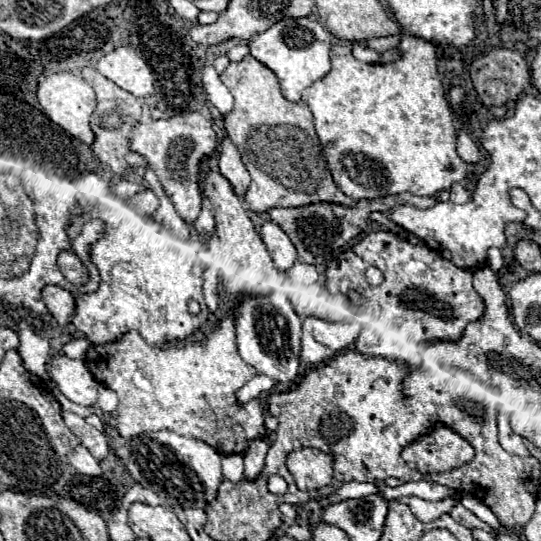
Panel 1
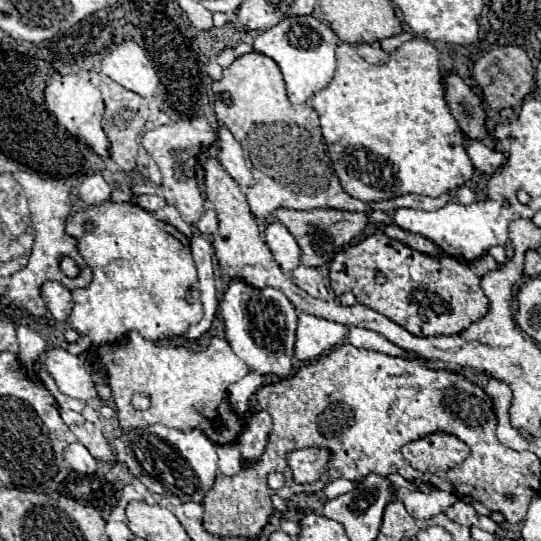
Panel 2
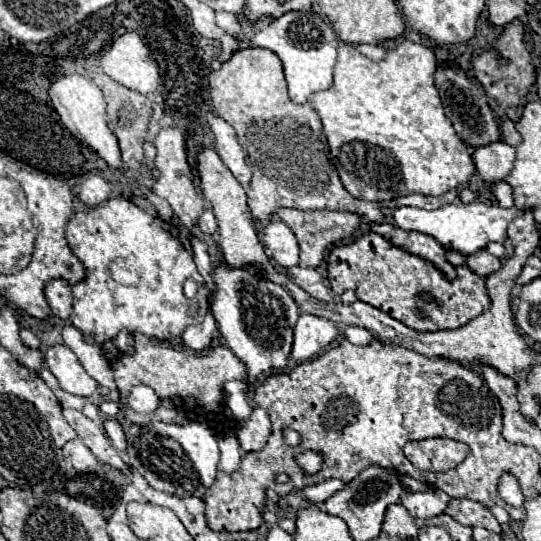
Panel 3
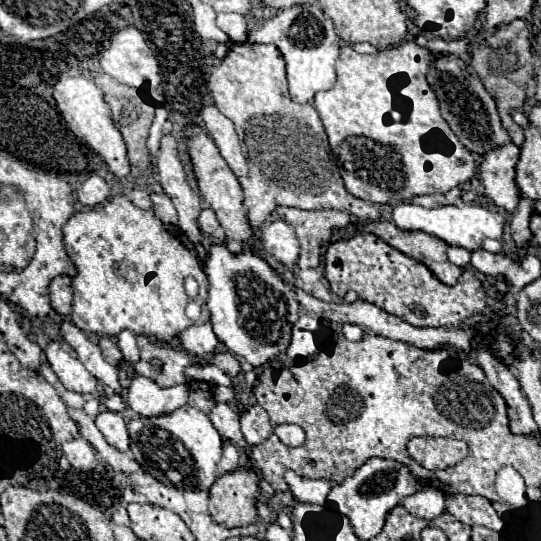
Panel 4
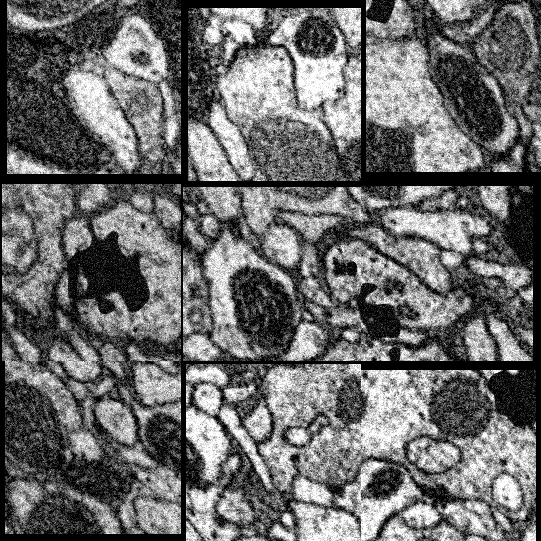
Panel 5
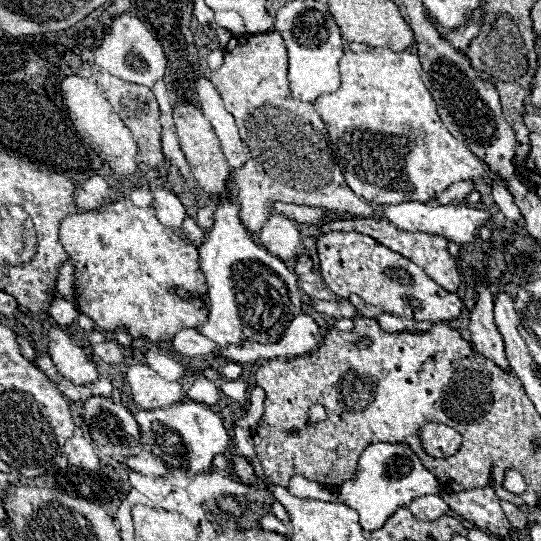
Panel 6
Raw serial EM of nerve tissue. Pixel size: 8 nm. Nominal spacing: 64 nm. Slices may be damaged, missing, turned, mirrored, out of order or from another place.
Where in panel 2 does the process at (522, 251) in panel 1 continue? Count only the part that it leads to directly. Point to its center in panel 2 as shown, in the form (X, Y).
(535, 266)

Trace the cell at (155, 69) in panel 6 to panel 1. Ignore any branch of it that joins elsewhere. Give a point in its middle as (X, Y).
(125, 66)

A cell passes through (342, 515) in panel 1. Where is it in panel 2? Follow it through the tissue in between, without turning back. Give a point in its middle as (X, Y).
(360, 513)

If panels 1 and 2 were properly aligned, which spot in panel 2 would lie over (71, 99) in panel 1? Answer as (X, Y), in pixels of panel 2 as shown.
(75, 101)

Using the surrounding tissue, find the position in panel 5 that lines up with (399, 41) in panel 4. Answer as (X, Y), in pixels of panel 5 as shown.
(404, 32)

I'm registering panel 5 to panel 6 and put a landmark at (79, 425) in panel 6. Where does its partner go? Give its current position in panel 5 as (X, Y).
(84, 418)

